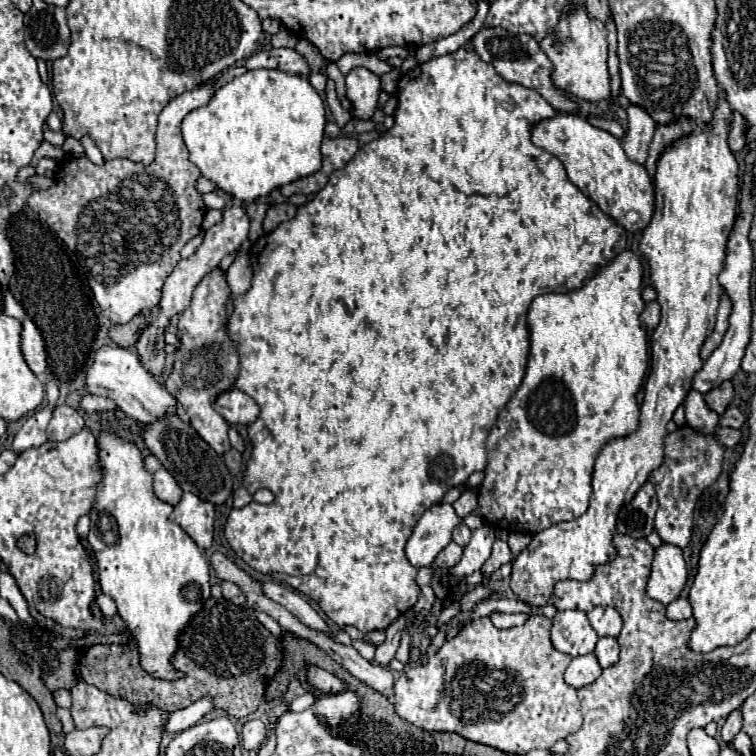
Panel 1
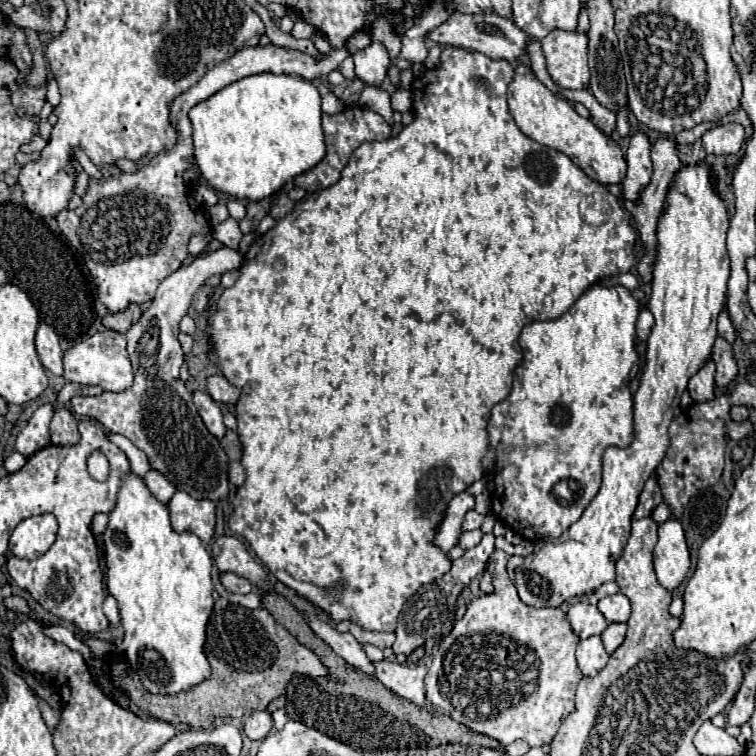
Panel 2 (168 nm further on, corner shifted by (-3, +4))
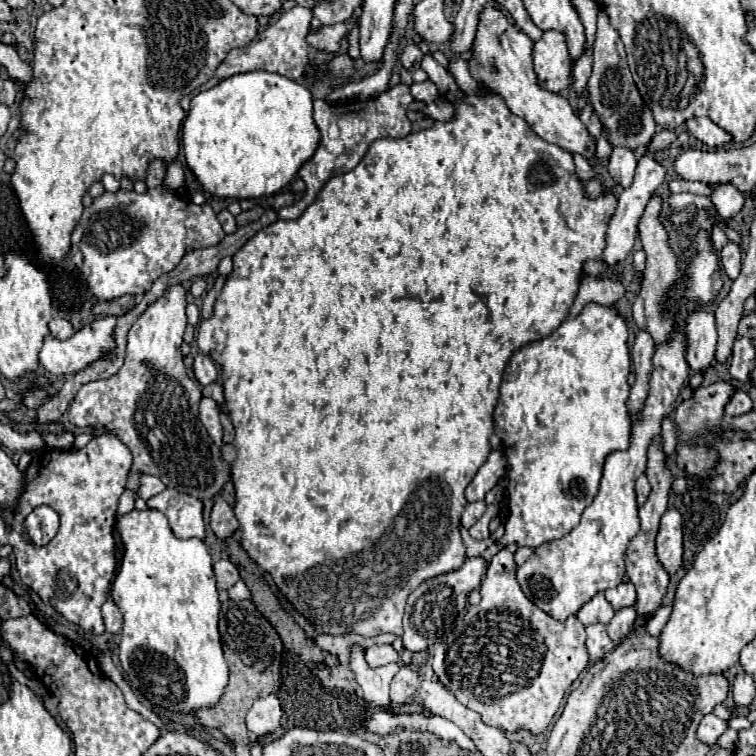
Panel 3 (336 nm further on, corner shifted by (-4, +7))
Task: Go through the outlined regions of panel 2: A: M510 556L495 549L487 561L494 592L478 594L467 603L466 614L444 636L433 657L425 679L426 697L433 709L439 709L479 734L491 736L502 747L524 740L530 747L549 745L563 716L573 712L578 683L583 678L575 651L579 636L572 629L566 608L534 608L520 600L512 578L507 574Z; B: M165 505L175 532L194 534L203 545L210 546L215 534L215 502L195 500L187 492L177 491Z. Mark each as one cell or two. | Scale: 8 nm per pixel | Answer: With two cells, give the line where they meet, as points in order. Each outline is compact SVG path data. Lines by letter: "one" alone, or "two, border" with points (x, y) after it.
A: one
B: one

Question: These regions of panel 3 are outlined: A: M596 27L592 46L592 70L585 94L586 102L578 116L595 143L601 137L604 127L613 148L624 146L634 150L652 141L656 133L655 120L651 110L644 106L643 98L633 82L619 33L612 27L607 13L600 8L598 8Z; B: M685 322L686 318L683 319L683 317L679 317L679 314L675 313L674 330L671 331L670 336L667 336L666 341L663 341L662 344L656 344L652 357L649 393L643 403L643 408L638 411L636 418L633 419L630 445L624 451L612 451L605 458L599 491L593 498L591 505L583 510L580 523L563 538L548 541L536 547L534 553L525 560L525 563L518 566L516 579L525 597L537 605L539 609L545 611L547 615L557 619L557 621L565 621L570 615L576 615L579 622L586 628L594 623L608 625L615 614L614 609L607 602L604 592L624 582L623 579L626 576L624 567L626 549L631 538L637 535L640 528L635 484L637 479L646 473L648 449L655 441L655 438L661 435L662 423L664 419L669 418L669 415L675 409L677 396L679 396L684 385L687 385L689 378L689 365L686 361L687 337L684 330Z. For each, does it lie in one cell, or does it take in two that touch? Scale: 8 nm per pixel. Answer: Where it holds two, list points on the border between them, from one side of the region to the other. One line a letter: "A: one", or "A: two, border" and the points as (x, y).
A: two, border (586, 94), (589, 96), (593, 112), (604, 126)
B: two, border (603, 592), (597, 592), (576, 611), (576, 614)

